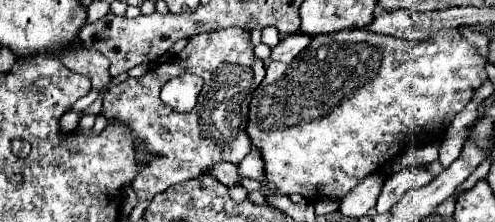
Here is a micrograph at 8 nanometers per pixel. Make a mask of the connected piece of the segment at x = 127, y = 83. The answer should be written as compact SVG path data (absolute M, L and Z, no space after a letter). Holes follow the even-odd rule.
M231 27L231 29L213 31L213 33L199 33L199 35L189 39L187 47L173 61L161 63L161 65L149 69L149 73L145 73L139 79L129 77L123 83L113 85L111 91L107 91L105 97L103 97L105 117L109 121L123 119L123 123L127 127L131 127L133 133L145 141L147 153L149 153L147 165L141 169L141 173L131 183L131 187L139 195L139 201L153 199L157 193L163 193L171 185L183 183L187 179L195 179L203 173L203 169L209 169L211 165L215 165L219 161L239 163L251 151L251 143L247 141L245 125L247 125L247 117L249 117L249 101L251 101L253 91L257 89L257 85L261 83L263 77L265 77L265 63L253 55L253 45L251 45L249 33L243 31L243 29ZM183 73L197 73L205 79L203 91L199 95L199 103L189 113L179 113L179 111L171 109L159 97L161 87L169 79L179 77Z

